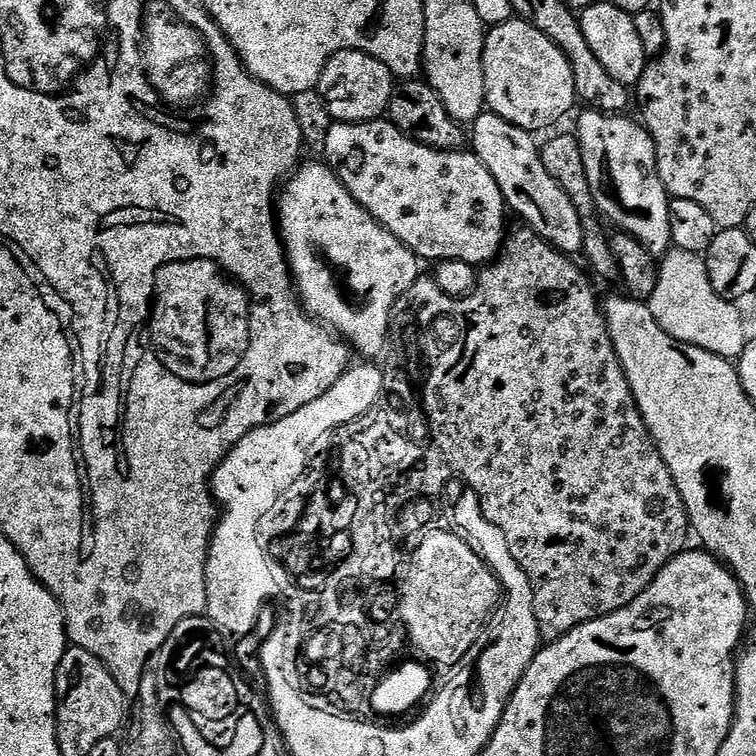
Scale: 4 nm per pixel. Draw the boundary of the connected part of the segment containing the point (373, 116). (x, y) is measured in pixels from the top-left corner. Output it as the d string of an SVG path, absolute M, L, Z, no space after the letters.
M339 51L332 55L323 68L317 90L326 101L333 121L343 124L363 124L366 121L381 119L388 111L390 98L395 92L396 77L385 63L362 51Z

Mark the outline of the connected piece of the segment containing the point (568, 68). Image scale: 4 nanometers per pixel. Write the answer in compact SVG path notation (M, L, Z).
M513 18L497 28L488 28L484 38L482 54L482 70L484 71L484 103L487 111L498 118L506 118L523 132L540 134L543 128L556 124L575 104L578 104L574 70L568 56L542 30L530 26L525 20Z

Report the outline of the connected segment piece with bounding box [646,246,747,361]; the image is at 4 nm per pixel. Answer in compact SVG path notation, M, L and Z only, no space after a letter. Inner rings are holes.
M673 246L664 253L658 267L658 286L646 301L658 326L684 344L710 350L710 354L718 354L730 361L739 359L747 347L742 316L733 301L722 299L714 290L704 256Z

